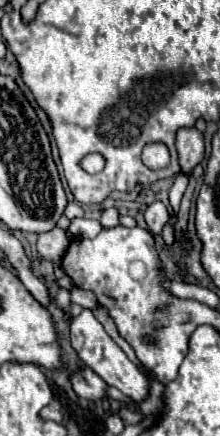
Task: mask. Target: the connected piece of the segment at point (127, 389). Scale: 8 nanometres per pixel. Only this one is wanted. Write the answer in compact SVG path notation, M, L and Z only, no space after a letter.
M82 310L80 316L76 316L70 324L70 342L80 360L90 366L108 386L116 386L122 394L130 396L132 400L140 402L148 394L148 380L146 376L138 370L134 362L128 360L128 356L122 352L122 348L106 334L104 326L94 318L90 310Z

